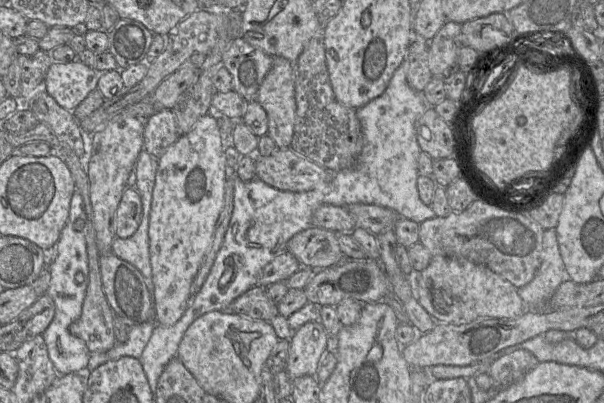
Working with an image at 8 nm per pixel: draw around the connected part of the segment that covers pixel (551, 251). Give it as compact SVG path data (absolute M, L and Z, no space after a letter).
M556 229L544 231L542 262L534 278L518 288L518 294L528 309L544 310L559 285L567 279L556 235Z

